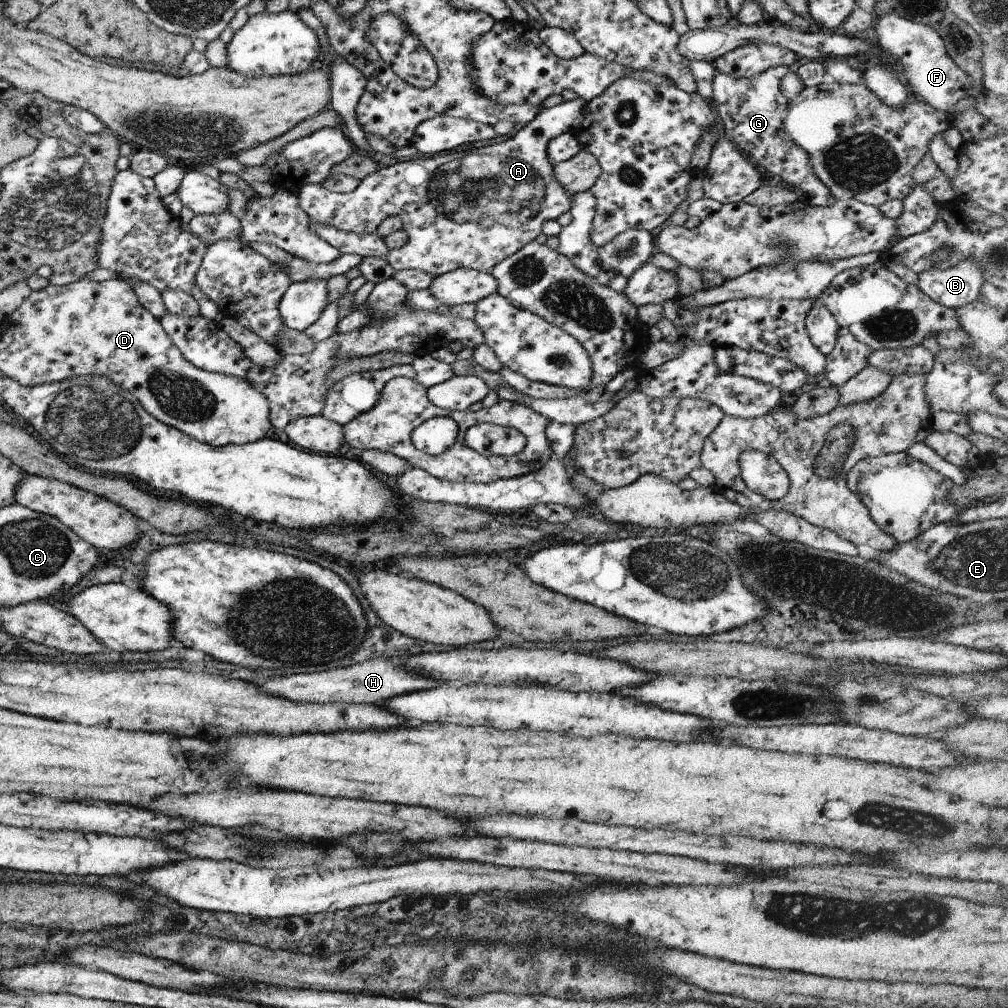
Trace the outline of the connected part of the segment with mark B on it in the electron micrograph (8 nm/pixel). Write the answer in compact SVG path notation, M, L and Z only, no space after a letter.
M967 258L922 272L917 285L934 302L956 310L978 299L985 284L983 262Z

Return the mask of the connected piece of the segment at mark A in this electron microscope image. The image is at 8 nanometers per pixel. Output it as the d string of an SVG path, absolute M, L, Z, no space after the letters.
M579 97L552 108L541 109L530 124L504 142L475 149L455 149L430 158L418 155L408 161L398 161L365 176L358 188L348 194L330 192L320 184L306 184L297 192L300 206L309 216L310 223L326 223L326 226L335 226L343 231L376 233L386 218L400 218L409 241L404 248L389 254L388 261L395 271L421 270L437 277L464 267L486 273L534 241L542 232L544 222L556 221L560 215L570 212L574 194L564 190L554 178L554 166L548 158L548 143L565 132L575 132L579 123L583 122L585 108L587 101Z

